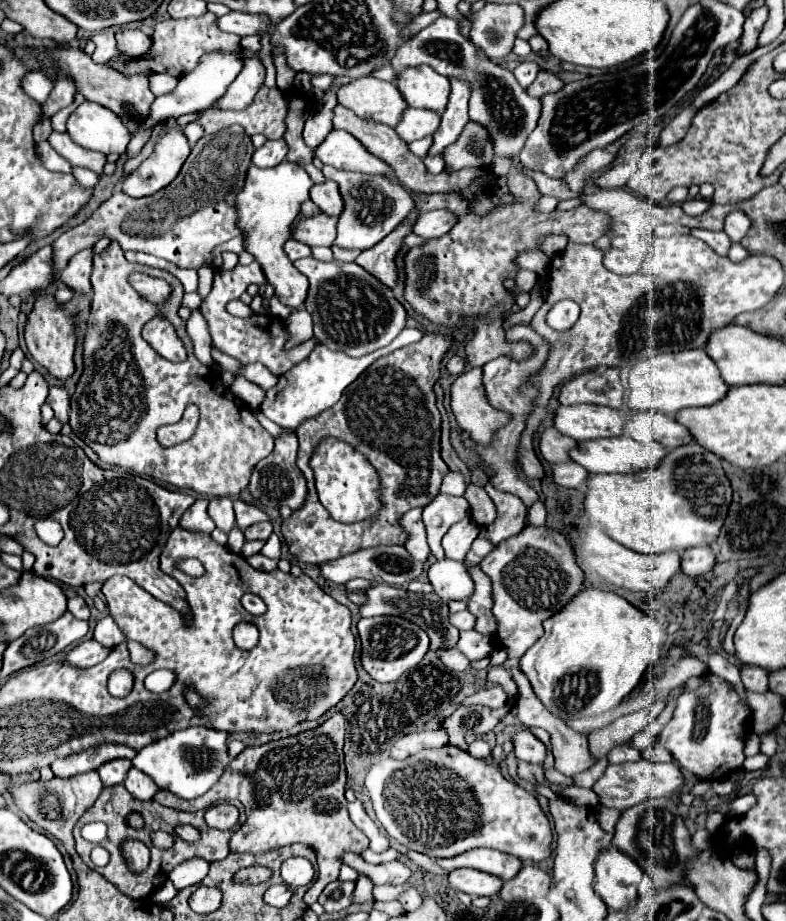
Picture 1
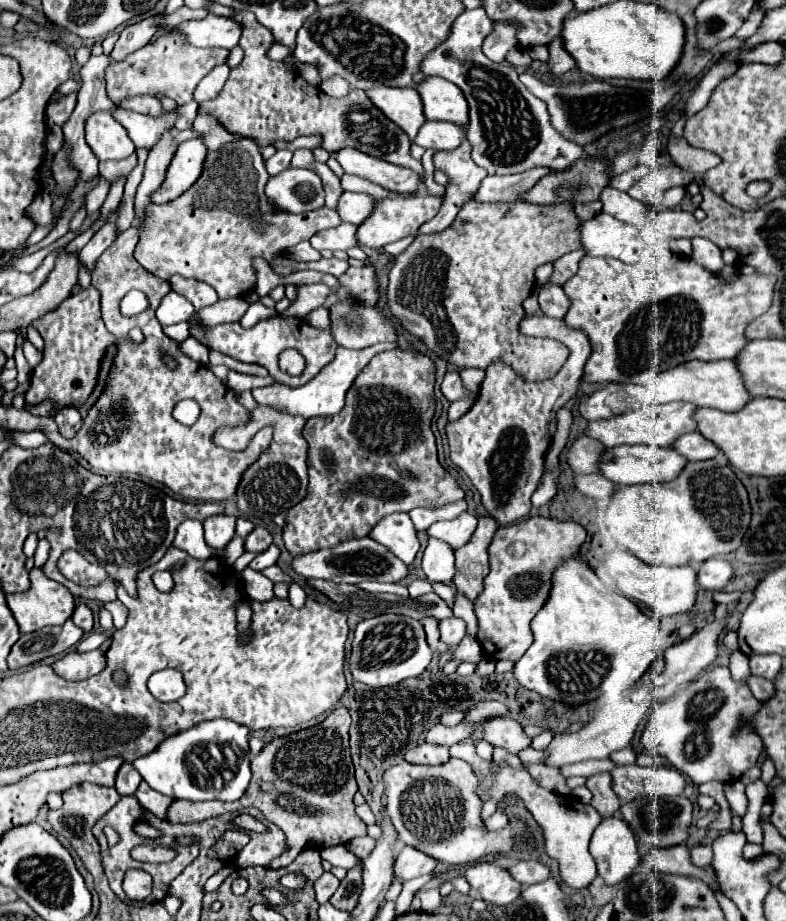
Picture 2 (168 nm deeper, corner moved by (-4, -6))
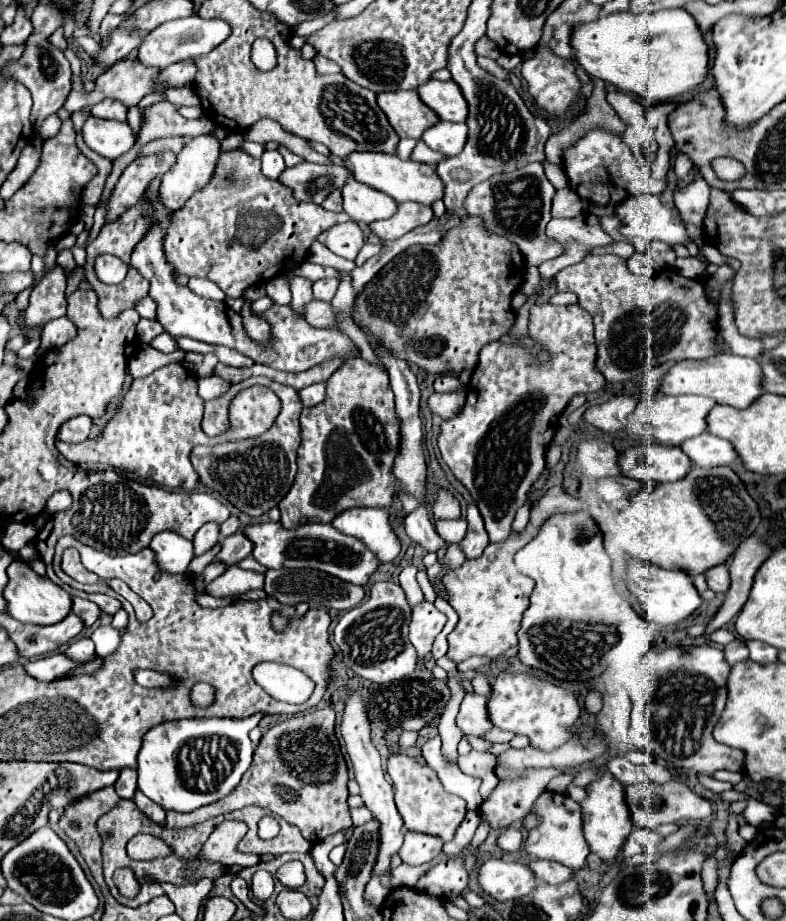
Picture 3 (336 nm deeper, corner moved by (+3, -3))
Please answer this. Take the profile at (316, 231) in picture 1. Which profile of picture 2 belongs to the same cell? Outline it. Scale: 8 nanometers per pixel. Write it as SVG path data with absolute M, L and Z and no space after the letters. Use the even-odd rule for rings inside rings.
M340 223L338 227L324 229L322 233L316 233L310 239L310 245L318 251L348 251L356 245L356 225Z

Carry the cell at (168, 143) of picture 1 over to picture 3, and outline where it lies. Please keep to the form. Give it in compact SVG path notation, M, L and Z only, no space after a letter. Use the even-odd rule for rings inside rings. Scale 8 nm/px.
M195 136L195 138L187 140L185 148L177 154L177 162L161 178L161 188L159 188L161 202L169 210L183 208L187 198L191 198L191 194L195 194L203 186L207 186L207 182L211 180L211 174L215 170L215 162L219 160L219 154L221 154L221 142L215 136Z

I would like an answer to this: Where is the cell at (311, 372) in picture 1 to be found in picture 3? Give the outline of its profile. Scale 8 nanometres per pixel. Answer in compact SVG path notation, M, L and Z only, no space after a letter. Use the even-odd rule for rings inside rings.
M323 382L311 384L311 386L303 388L303 390L299 392L299 396L301 396L301 400L303 400L304 407L313 407L315 404L323 402L323 398L325 398L325 384L323 384Z

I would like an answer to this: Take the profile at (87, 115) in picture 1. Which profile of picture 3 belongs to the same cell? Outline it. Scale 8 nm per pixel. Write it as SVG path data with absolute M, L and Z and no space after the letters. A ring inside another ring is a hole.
M91 116L83 126L83 138L85 144L105 156L105 158L119 158L121 154L129 152L135 144L135 132L127 122L115 122L115 120L103 120Z

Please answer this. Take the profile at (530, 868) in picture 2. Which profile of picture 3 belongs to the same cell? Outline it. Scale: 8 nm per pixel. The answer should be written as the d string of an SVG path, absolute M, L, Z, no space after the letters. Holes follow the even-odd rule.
M531 860L529 868L535 872L535 876L541 882L547 882L547 884L563 884L563 882L571 880L575 874L571 868L567 868L559 862L547 862L547 860Z

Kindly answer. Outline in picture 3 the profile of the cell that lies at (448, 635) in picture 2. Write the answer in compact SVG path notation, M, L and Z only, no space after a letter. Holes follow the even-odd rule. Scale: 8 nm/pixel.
M423 600L421 604L413 606L413 618L409 626L409 640L417 650L419 658L425 658L431 648L435 636L443 630L443 624L447 622L445 614L441 614L431 602Z

